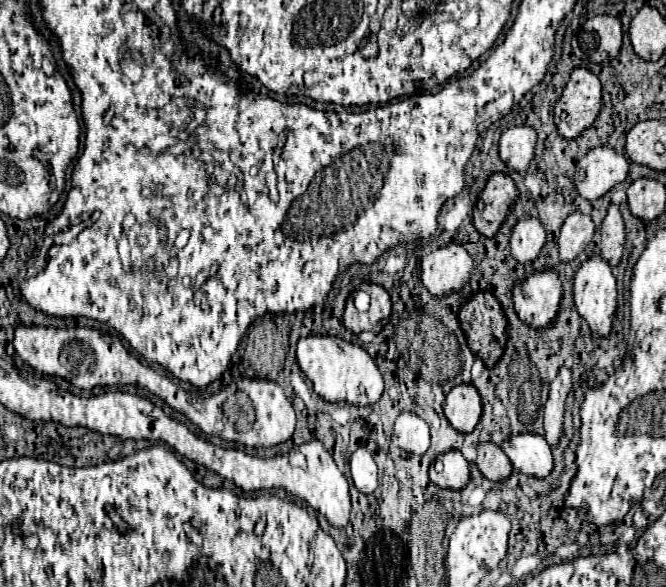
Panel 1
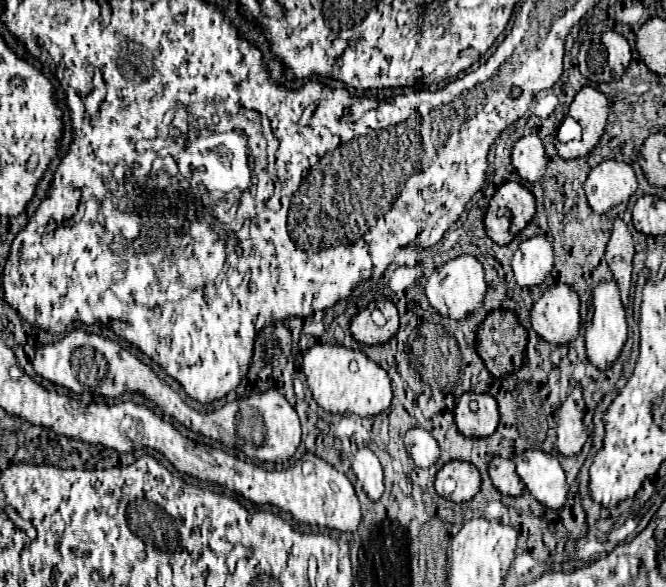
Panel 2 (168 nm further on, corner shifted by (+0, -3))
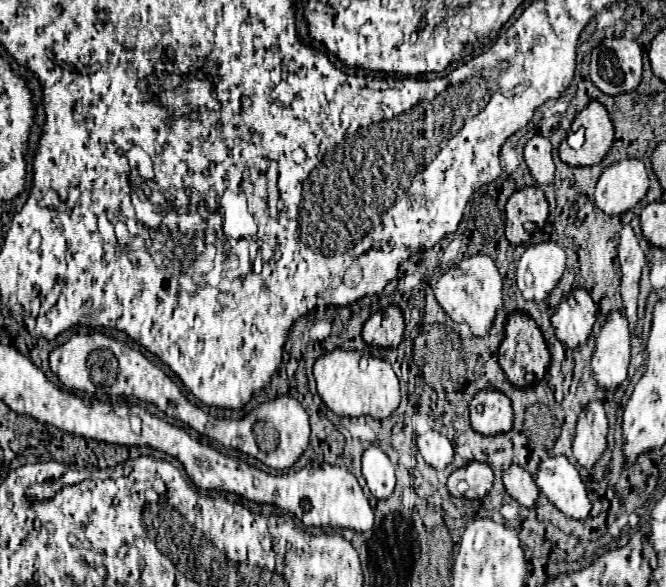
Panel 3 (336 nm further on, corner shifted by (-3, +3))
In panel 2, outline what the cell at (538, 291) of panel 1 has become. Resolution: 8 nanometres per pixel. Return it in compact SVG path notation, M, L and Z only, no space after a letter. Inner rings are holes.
M552 285L530 311L534 331L552 345L576 339L580 329L580 299L568 285Z

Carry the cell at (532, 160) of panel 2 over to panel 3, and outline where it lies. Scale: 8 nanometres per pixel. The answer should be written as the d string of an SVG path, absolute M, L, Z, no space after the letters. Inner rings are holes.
M535 135L533 139L527 141L525 151L523 151L525 163L531 171L531 177L537 183L551 183L553 181L553 173L555 173L555 165L553 165L553 157L551 157L551 143L549 139Z

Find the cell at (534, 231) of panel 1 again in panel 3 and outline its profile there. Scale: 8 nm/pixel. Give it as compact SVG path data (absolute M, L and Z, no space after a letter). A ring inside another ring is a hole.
M557 243L529 245L517 263L517 287L525 299L543 301L559 283L563 269L565 251Z

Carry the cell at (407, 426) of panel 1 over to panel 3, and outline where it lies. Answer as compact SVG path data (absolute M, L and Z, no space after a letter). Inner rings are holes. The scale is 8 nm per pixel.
M427 431L427 433L419 435L417 447L419 447L419 453L423 455L423 459L435 469L443 469L453 459L453 447L451 447L449 439L445 435L441 435L439 431Z

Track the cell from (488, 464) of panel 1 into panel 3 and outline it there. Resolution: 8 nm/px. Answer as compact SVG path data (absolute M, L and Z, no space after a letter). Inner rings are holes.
M511 465L507 469L503 469L503 485L507 489L507 493L519 501L525 507L533 507L539 495L539 489L531 477L529 471L525 471L519 465Z

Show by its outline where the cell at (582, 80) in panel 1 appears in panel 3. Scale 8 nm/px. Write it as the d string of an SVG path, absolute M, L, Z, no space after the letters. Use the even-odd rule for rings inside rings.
M595 99L589 101L589 105L573 119L573 127L579 127L579 125L583 125L587 129L585 131L585 143L583 143L583 147L581 149L571 149L567 143L561 143L559 157L567 165L595 165L595 163L599 163L605 157L605 153L613 145L613 125L609 121L609 115L607 115L605 107L599 101L595 101Z

